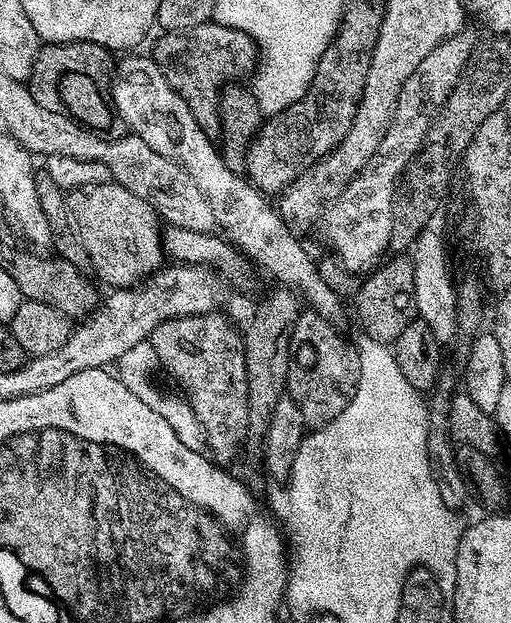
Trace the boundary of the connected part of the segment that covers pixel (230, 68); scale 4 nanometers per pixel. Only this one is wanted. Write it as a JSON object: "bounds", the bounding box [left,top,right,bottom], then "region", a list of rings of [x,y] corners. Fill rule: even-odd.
{"bounds":[151,19,259,119],"region":[[[216,19],[186,29],[170,29],[160,35],[151,56],[163,75],[167,75],[171,87],[179,91],[201,119],[214,116],[222,86],[230,79],[241,79],[244,73],[252,74],[259,61],[258,47],[248,35],[235,27],[221,25]]]}

